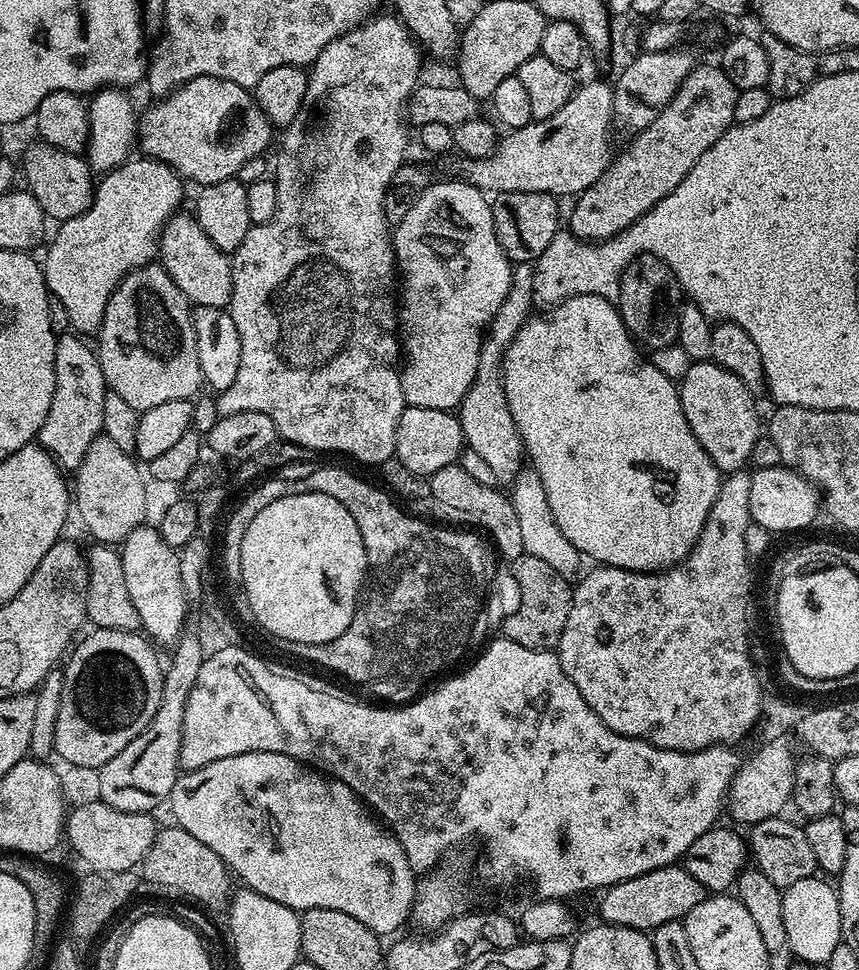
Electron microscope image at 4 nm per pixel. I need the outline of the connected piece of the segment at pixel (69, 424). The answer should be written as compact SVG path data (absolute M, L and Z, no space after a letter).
M60 334L56 338L54 350L54 374L56 385L50 402L50 410L46 414L46 422L42 422L38 443L45 448L60 465L61 469L74 470L86 458L86 450L90 450L90 442L104 430L102 422L102 402L106 385L100 357L83 344L76 334Z

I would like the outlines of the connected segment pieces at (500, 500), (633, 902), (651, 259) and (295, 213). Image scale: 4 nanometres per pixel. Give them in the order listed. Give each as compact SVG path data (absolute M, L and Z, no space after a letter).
M459 463L442 466L442 470L435 472L429 479L431 499L437 500L442 507L465 516L470 523L481 524L492 535L491 543L494 548L496 543L496 548L505 556L505 561L511 562L525 555L521 527L518 526L518 517L511 499L505 493L503 496L498 489L496 486L482 486L482 482L477 482L471 474L466 474L466 470L462 470Z
M679 863L667 864L665 868L650 870L605 888L599 893L599 919L606 924L617 924L633 928L639 932L651 933L652 929L662 926L662 922L683 921L685 916L706 899L706 890L694 874L690 874Z
M635 256L620 277L618 311L637 345L648 348L668 348L678 338L678 318L682 307L682 289L678 278L657 256Z
M392 14L380 15L373 15L371 20L364 21L336 40L330 41L310 66L304 105L298 118L294 118L294 122L290 122L283 129L284 141L280 144L276 162L274 158L278 210L274 210L274 218L270 218L270 222L253 224L246 238L242 238L242 246L238 246L230 256L232 293L227 310L234 318L234 326L238 326L238 338L242 338L242 362L238 366L234 382L214 400L215 411L221 416L239 412L270 414L270 418L274 418L277 433L289 445L301 444L304 448L317 448L320 452L345 452L364 464L375 466L381 466L394 456L398 418L402 418L406 407L400 381L401 369L398 367L402 360L402 348L398 343L398 300L395 295L392 297L392 287L395 284L397 287L398 284L398 269L396 253L392 251L392 232L384 213L384 195L391 186L396 171L406 163L407 156L404 155L408 152L408 128L410 129L406 109L412 93L418 87L416 75L420 72L420 56L422 57L411 32L399 19Z

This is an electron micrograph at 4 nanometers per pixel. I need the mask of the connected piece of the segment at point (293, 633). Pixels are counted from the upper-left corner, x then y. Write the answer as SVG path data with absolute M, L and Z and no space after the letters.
M321 492L290 494L254 514L242 537L240 569L242 595L249 602L251 619L260 623L270 635L288 640L292 646L300 640L328 640L344 629L348 616L352 616L352 596L365 587L370 572L366 546L362 534L358 534L358 522L350 518L350 510L346 510L342 502Z

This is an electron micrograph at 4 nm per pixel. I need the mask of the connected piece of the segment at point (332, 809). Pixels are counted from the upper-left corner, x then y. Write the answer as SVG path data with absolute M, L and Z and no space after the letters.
M247 752L230 758L218 758L218 762L210 762L204 768L194 768L185 771L176 777L170 805L172 804L172 816L179 827L186 830L186 834L194 834L198 842L210 846L218 858L222 858L228 865L231 875L237 881L240 880L245 889L252 889L266 898L275 902L284 903L285 906L295 910L306 908L325 908L326 910L342 910L342 914L350 914L350 918L358 918L362 926L366 926L372 932L385 934L384 932L396 932L405 923L409 923L412 914L412 903L416 901L417 873L412 871L408 856L403 846L397 842L391 831L369 809L363 800L356 795L350 786L346 786L340 780L334 780L331 776L299 761L290 758L286 754L277 752Z

